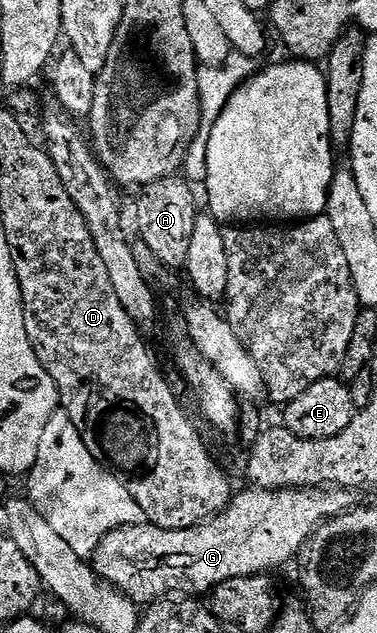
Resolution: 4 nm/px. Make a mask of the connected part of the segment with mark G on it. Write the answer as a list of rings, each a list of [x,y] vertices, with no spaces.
[[[255,485],[249,488],[249,491],[237,490],[227,509],[212,516],[207,523],[199,523],[197,527],[162,529],[145,521],[135,527],[120,527],[112,531],[93,553],[90,560],[92,568],[100,579],[118,588],[137,605],[157,603],[169,597],[200,597],[222,585],[222,581],[272,573],[275,567],[291,559],[293,562],[303,549],[304,542],[334,511],[328,504],[329,492],[324,489],[287,487],[281,491],[265,491]]]

